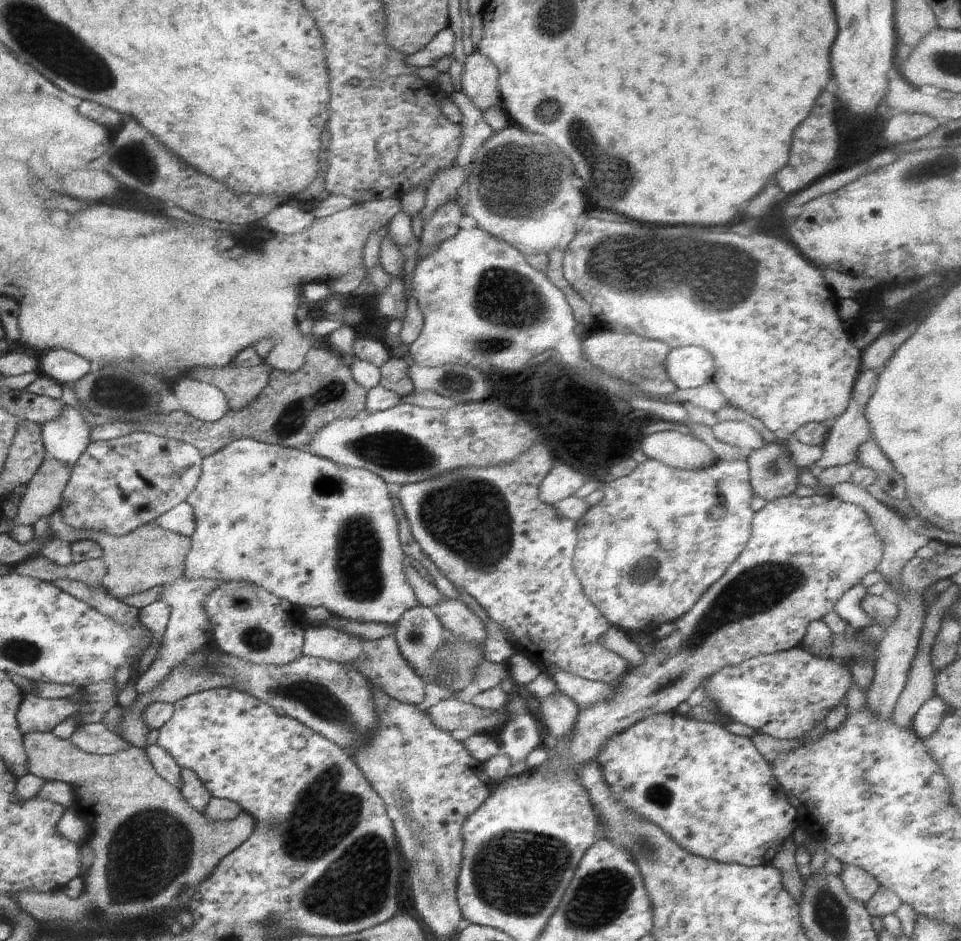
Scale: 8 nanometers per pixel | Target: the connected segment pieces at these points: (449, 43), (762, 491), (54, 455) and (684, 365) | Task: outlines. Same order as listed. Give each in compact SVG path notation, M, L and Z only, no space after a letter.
M450 27L442 29L432 40L424 47L408 55L404 62L413 67L435 66L436 62L444 56L452 56L454 51L454 33Z
M776 439L770 441L765 447L751 452L746 461L752 492L754 495L764 498L766 502L787 497L794 493L794 490L800 484L797 479L800 468L789 454L787 442L780 442Z
M64 406L60 417L42 425L43 445L46 458L64 461L72 470L90 443L90 432L80 412L72 406Z
M676 348L665 360L665 371L677 388L695 389L712 382L713 358L704 348Z

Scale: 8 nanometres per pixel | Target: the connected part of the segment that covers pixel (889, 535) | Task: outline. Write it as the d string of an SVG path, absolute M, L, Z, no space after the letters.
M850 482L837 484L831 489L832 494L837 496L841 501L861 506L865 510L865 513L871 518L873 527L883 538L885 546L883 557L879 564L876 565L875 571L880 572L882 579L884 582L887 582L888 585L899 582L899 579L901 578L901 570L904 568L907 561L916 556L918 548L926 545L935 546L935 544L926 536L925 532L917 533L910 529L908 525L906 525L906 519L903 518L902 514L884 505L860 485L855 485Z

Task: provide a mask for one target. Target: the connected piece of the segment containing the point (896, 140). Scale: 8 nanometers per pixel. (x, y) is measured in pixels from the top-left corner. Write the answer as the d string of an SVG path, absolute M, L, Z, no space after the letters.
M901 112L886 122L883 136L890 144L899 146L922 138L940 125L940 122L920 113Z

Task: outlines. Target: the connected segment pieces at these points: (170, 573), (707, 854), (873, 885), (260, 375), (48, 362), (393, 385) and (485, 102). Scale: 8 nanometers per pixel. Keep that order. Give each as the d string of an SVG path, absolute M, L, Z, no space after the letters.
M59 510L49 516L49 525L54 535L68 544L77 539L92 539L103 552L103 563L107 567L103 586L114 598L122 601L131 594L144 593L148 589L168 585L174 579L183 576L185 558L191 547L191 538L165 529L156 523L142 525L132 533L122 535L96 534L86 529L73 529L64 524Z
M675 711L644 715L641 719L633 722L629 727L613 734L611 739L608 739L602 744L595 760L602 766L611 793L618 800L621 800L631 809L634 809L639 816L642 815L647 821L660 826L664 832L669 834L669 837L674 838L681 847L684 847L696 856L721 863L736 863L747 867L770 865L776 853L785 843L785 840L790 837L793 830L797 828L796 809L788 802L780 783L774 778L770 762L756 750L750 738L733 735L723 728L720 720L714 722L700 721L680 715Z
M845 865L839 877L842 879L848 896L864 906L879 889L879 884L871 874L854 865Z
M266 362L251 367L196 367L187 376L221 390L230 410L237 411L251 403L268 384L272 368Z
M54 349L39 358L39 372L59 384L74 386L94 368L94 361L66 349Z
M411 357L389 359L379 368L381 379L379 384L384 388L396 392L398 396L404 397L414 391L412 379L408 376L408 369L412 365Z
M476 49L465 58L461 74L462 92L485 111L491 106L500 104L501 94L498 90L499 70L494 63Z

